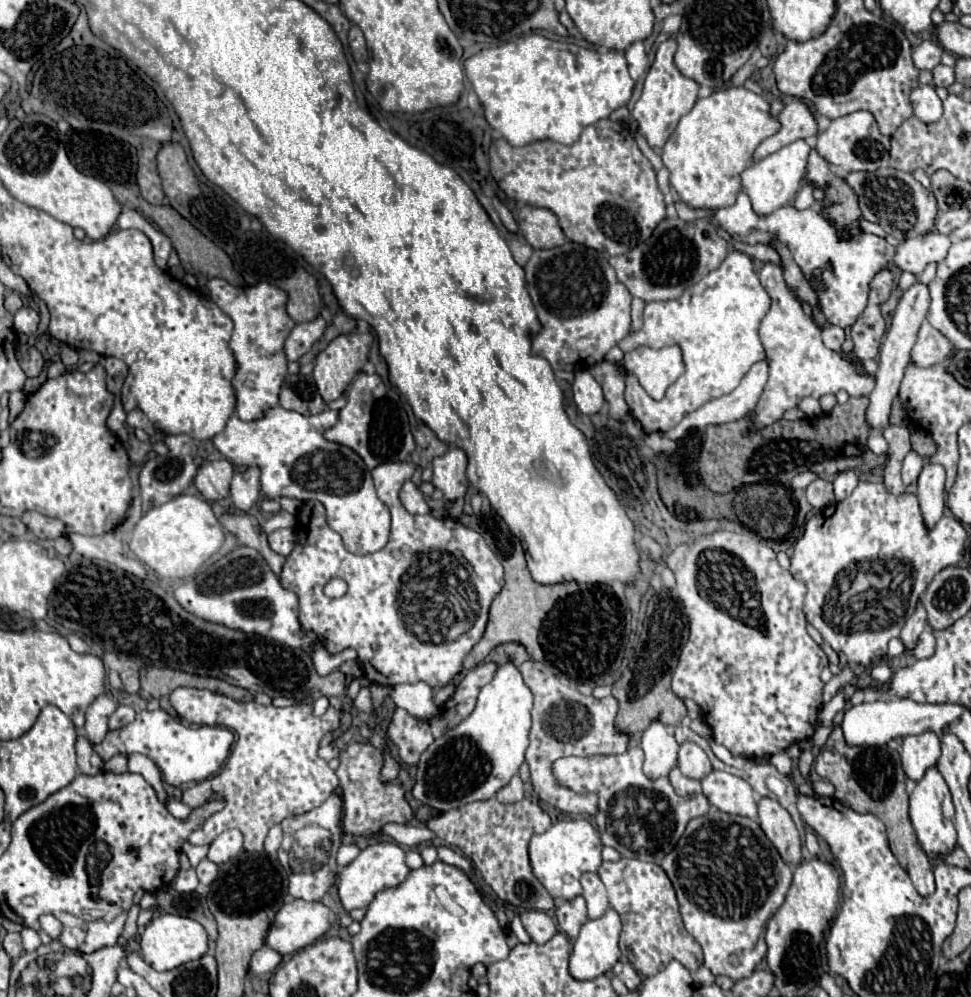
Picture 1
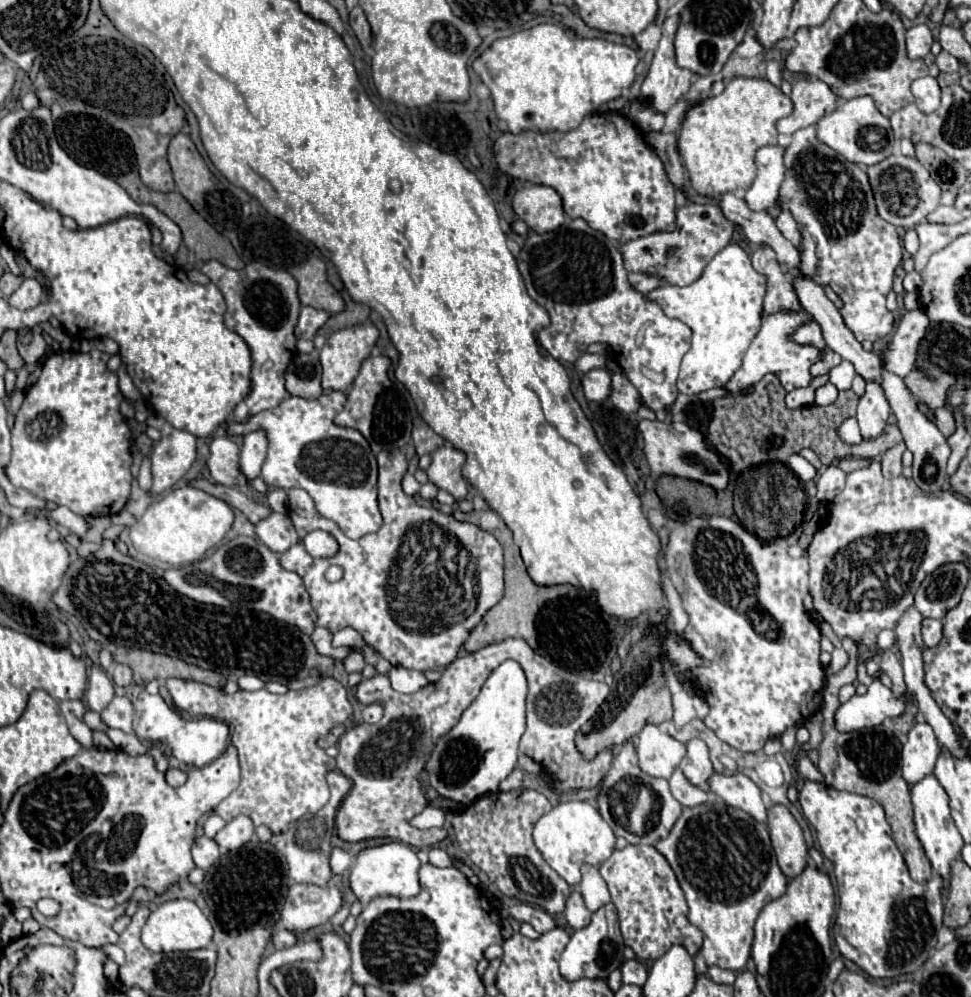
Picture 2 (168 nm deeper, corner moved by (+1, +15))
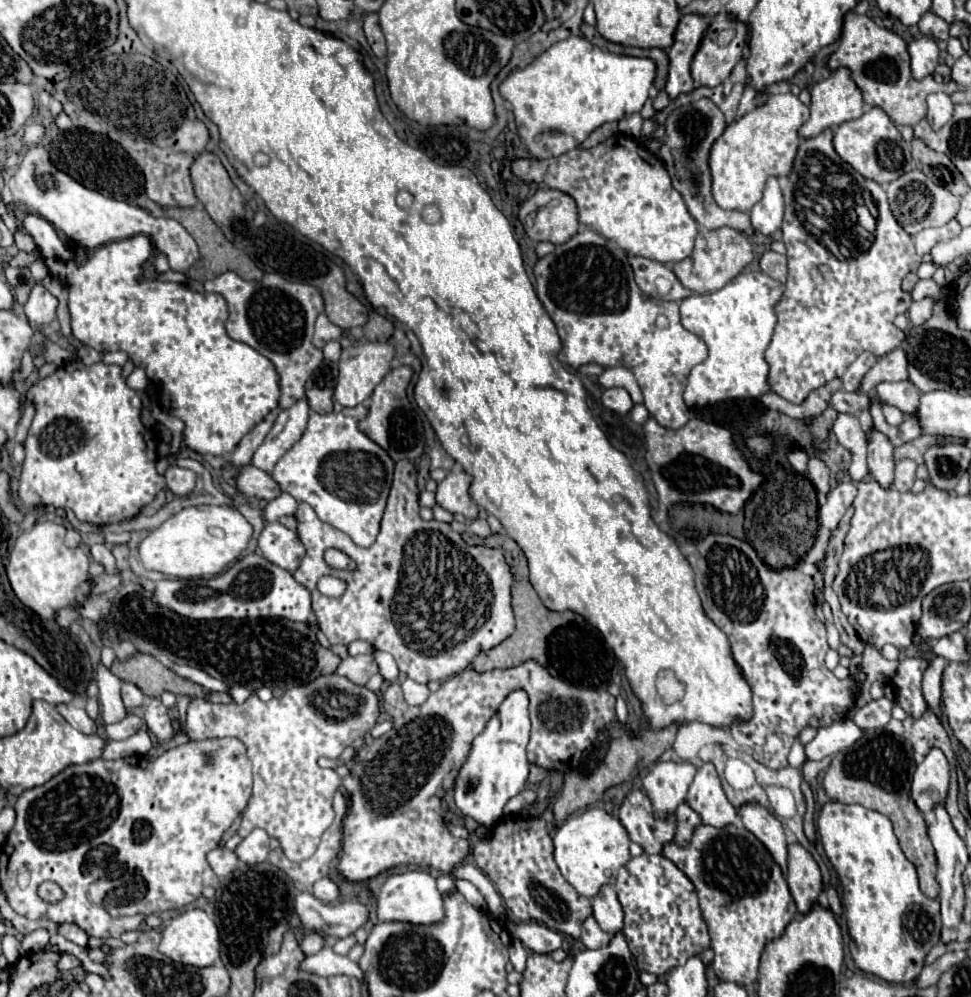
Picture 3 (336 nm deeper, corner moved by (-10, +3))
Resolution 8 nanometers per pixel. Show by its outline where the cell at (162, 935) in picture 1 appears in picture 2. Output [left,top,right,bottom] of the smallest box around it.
[141,899,213,953]

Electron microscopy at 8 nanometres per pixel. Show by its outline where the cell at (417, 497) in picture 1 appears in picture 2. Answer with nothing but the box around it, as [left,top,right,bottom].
[403,473,421,497]

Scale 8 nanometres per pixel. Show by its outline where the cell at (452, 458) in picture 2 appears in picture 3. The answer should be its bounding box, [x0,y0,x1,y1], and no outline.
[436,471,478,519]

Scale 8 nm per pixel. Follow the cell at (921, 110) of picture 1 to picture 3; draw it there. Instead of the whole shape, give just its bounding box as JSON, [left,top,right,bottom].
[926,93,954,129]

